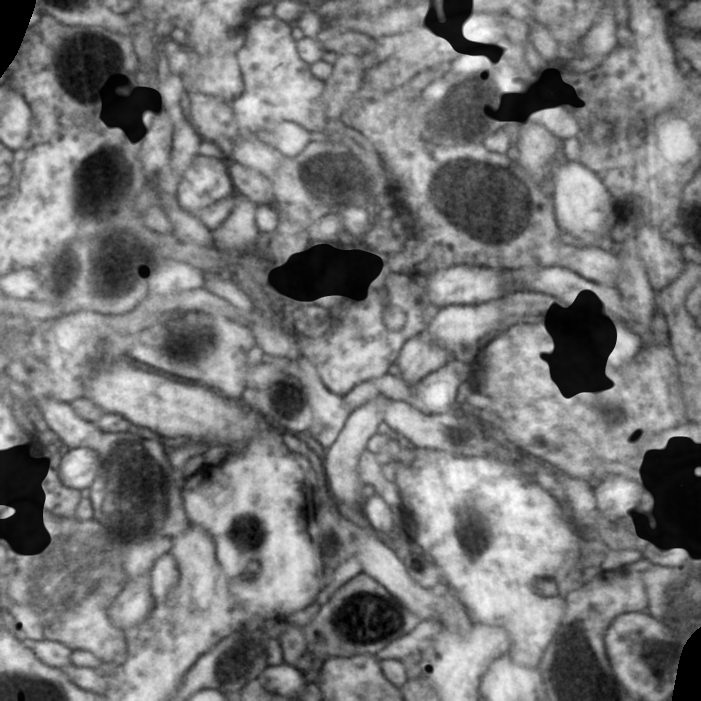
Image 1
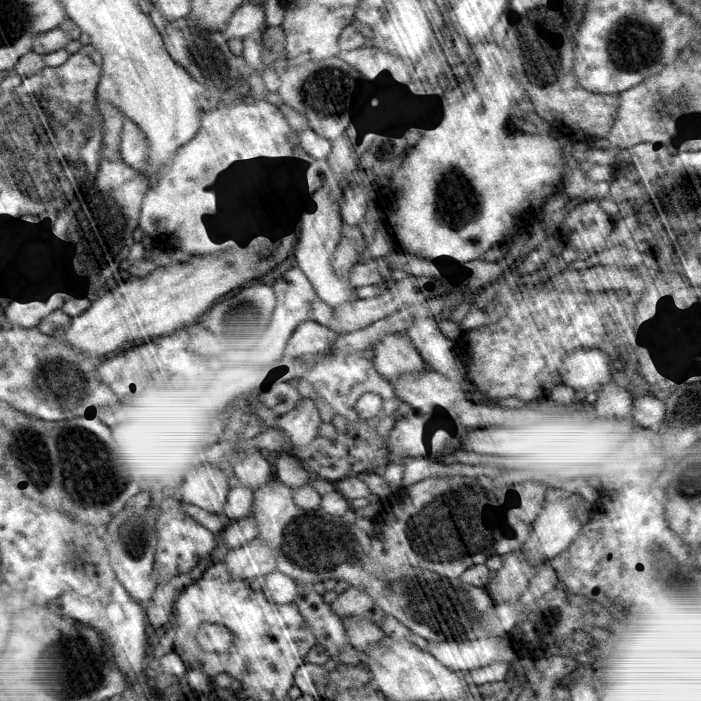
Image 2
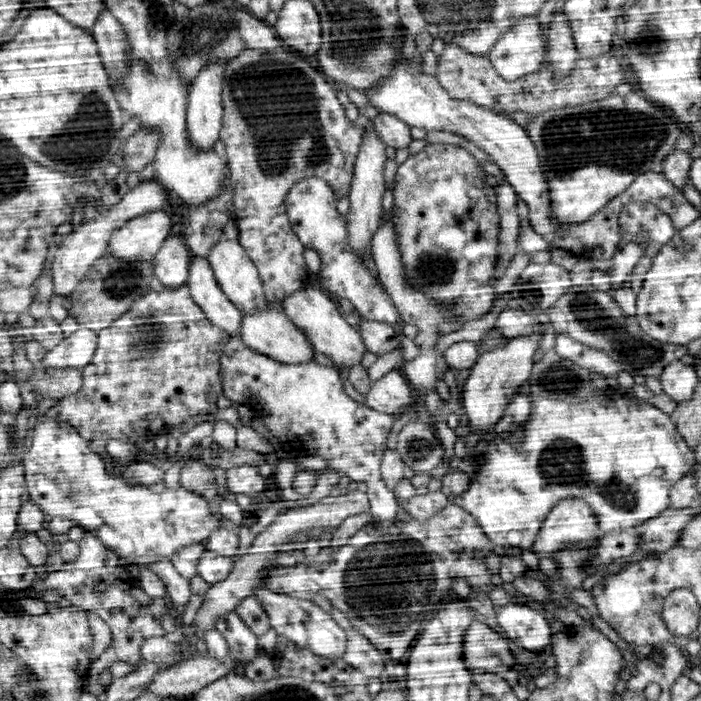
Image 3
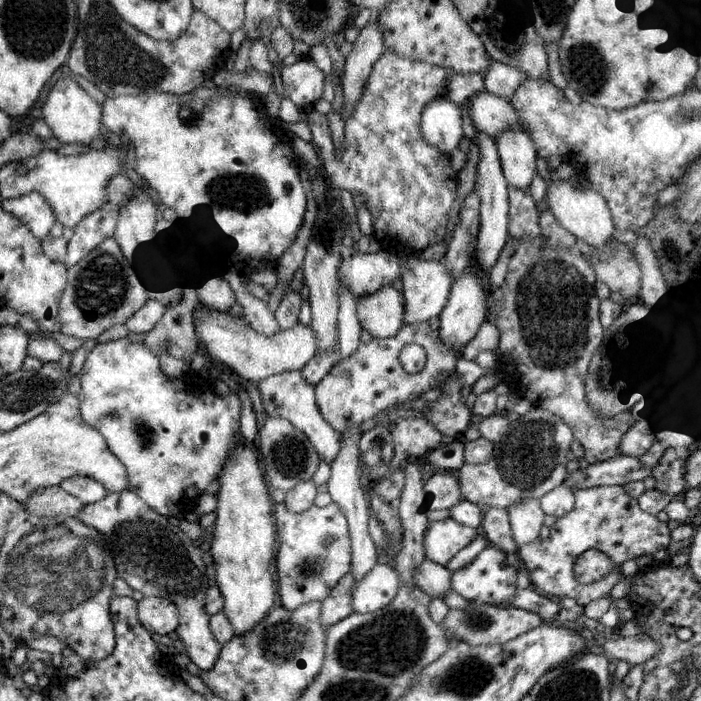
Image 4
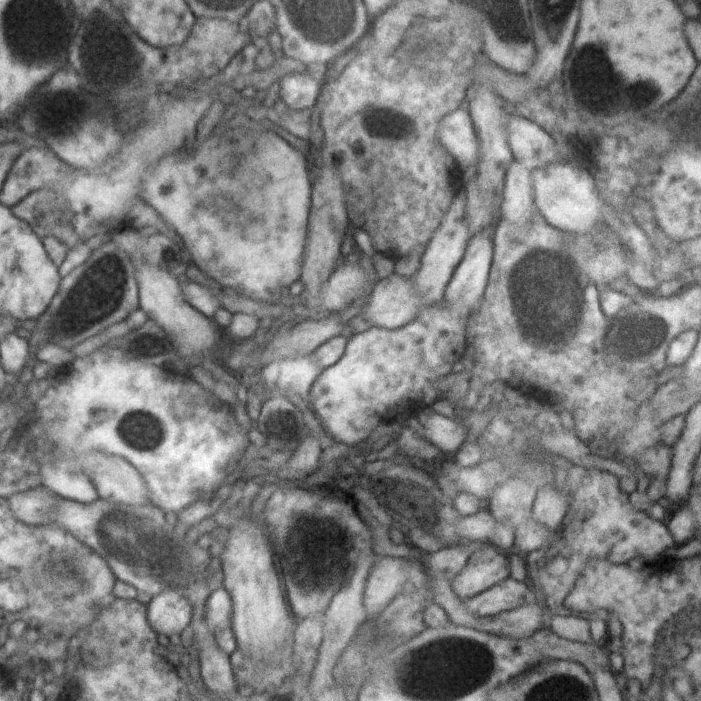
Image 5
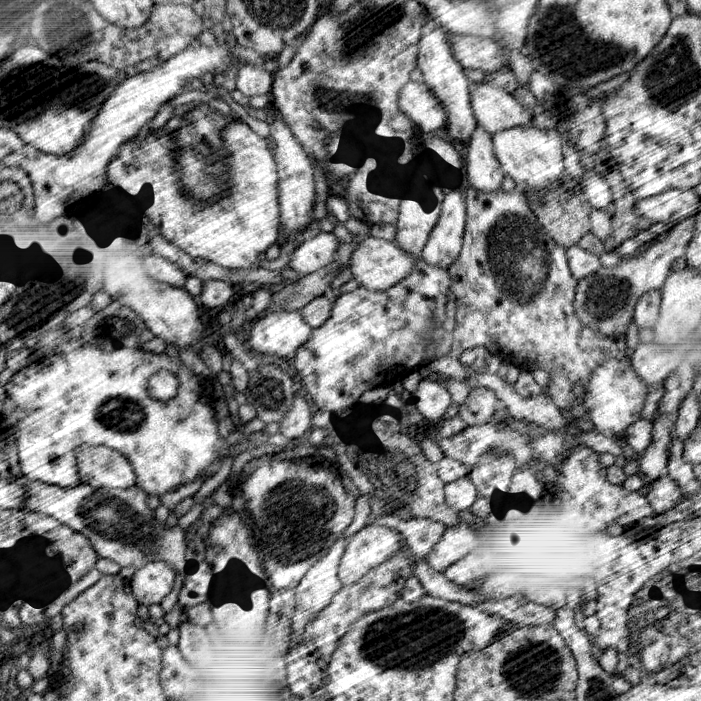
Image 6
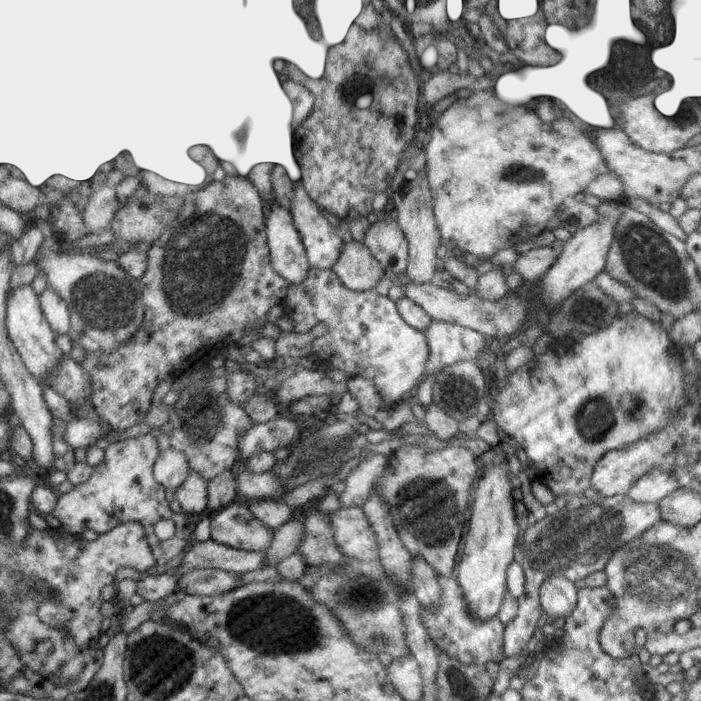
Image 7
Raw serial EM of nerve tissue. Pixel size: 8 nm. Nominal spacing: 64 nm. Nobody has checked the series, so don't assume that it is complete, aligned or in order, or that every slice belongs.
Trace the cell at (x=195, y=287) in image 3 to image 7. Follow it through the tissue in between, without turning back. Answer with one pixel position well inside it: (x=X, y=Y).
(x=287, y=255)

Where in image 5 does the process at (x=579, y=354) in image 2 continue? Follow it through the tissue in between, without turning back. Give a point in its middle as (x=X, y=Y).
(x=458, y=135)

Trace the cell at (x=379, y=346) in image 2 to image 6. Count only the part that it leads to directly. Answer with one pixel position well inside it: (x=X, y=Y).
(x=378, y=264)

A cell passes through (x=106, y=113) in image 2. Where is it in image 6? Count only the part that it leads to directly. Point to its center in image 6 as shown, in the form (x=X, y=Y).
(x=9, y=494)

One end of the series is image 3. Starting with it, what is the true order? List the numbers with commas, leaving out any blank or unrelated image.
3, 6, 5, 7, 1, 4, 2

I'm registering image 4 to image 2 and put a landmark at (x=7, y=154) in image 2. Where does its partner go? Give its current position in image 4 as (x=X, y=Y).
(x=48, y=600)

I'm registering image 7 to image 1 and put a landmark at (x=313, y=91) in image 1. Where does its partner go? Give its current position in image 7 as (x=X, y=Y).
(x=118, y=456)

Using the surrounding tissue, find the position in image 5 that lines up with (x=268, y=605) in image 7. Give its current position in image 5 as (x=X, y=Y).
(x=452, y=651)

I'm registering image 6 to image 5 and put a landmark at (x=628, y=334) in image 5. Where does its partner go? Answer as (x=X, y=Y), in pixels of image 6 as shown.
(x=594, y=295)

